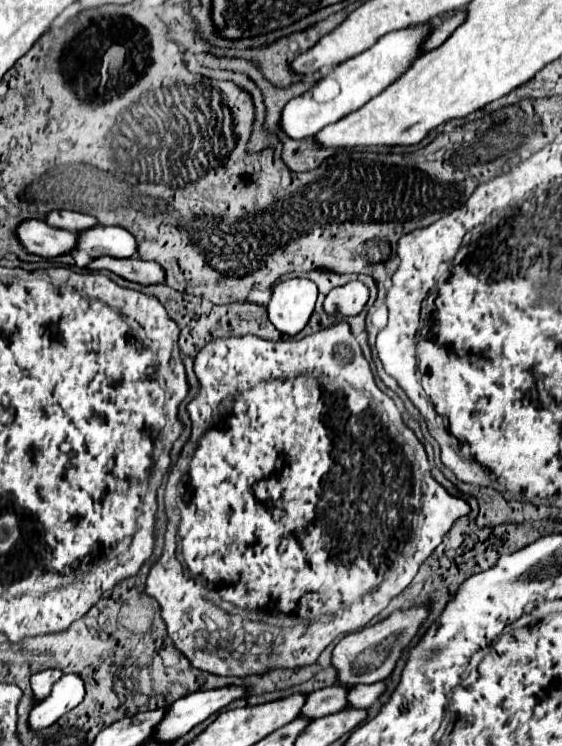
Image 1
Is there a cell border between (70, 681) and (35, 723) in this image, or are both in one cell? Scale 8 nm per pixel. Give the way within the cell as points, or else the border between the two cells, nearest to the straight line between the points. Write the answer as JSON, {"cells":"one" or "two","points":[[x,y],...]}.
{"cells":"one","points":[[37,723]]}

